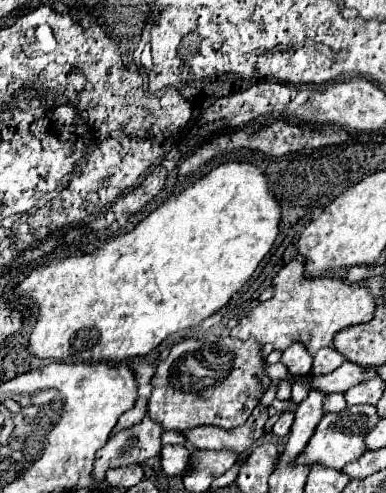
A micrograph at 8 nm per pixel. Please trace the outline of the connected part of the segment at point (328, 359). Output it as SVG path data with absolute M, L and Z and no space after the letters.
M327 346L327 348L321 348L315 358L313 358L313 374L315 376L321 376L321 374L331 374L333 370L337 370L347 358L337 352L333 346Z

